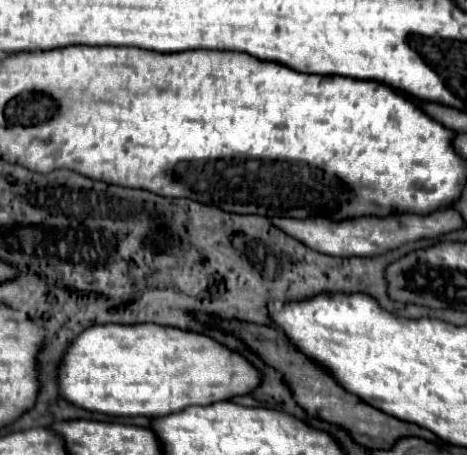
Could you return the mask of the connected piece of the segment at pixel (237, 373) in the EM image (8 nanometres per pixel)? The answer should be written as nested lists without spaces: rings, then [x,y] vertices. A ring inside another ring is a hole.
[[[109,324],[93,326],[73,342],[59,372],[59,392],[69,402],[109,416],[149,416],[159,418],[181,412],[189,406],[209,406],[235,396],[245,396],[261,386],[261,372],[241,354],[215,342],[213,338],[181,328],[157,324]]]

